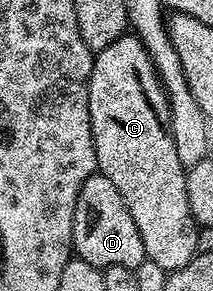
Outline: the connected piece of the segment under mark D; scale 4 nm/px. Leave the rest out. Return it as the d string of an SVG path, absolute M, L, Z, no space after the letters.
M97 174L82 182L82 190L78 190L78 202L74 202L72 250L79 259L101 270L110 266L136 269L145 260L138 226L134 226L134 218L130 218L130 210L110 178Z

